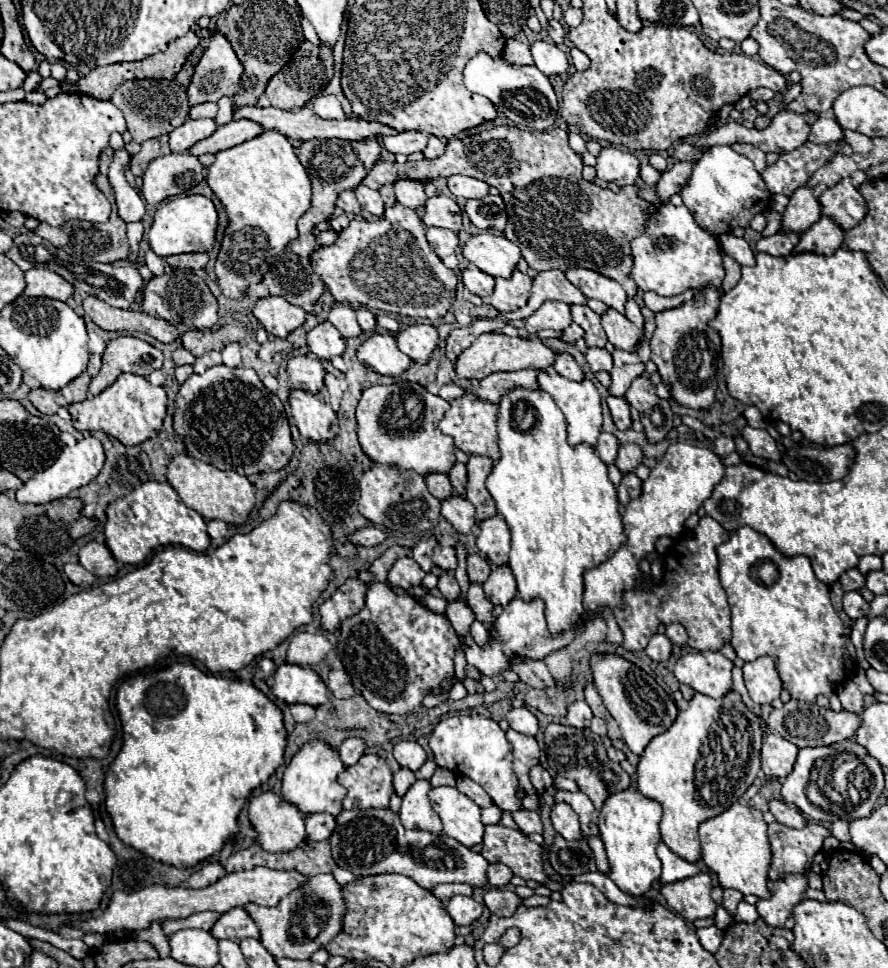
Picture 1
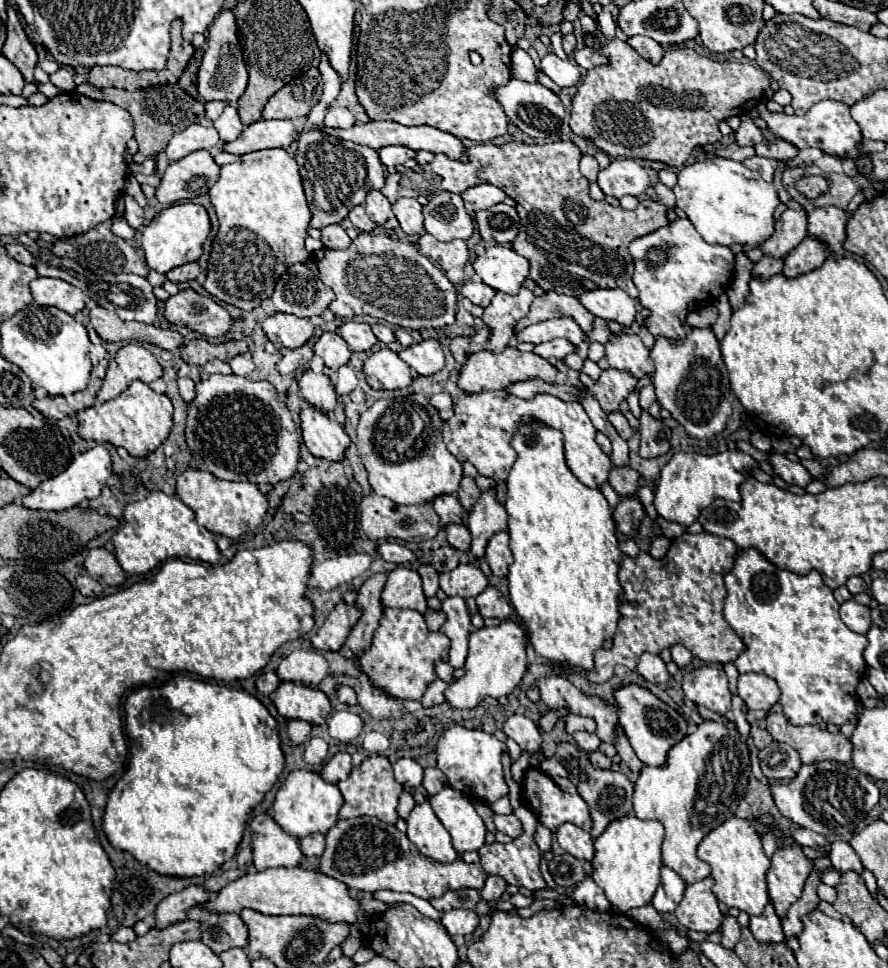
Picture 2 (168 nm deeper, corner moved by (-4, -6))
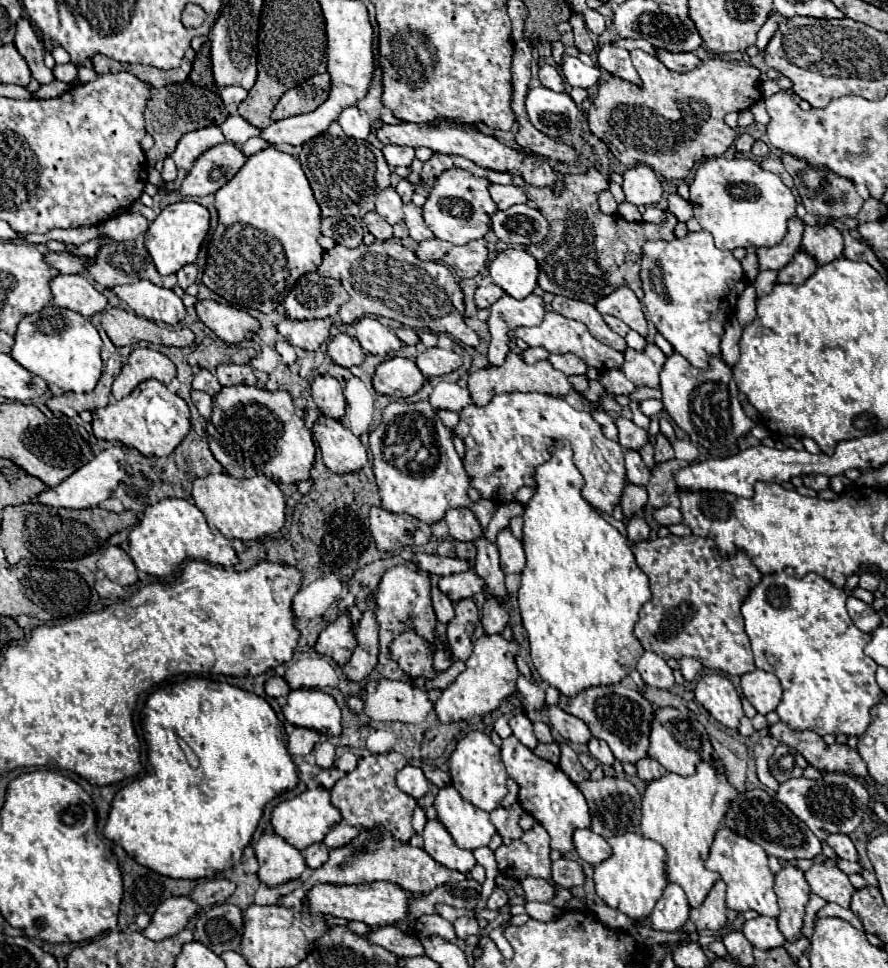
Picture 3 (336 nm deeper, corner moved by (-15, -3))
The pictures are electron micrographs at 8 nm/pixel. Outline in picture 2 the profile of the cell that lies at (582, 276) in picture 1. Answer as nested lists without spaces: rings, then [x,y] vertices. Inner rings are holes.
[[[592,290],[580,296],[580,302],[586,310],[590,310],[594,316],[604,318],[604,320],[614,320],[622,326],[632,326],[634,324],[634,314],[636,314],[636,304],[624,290]]]

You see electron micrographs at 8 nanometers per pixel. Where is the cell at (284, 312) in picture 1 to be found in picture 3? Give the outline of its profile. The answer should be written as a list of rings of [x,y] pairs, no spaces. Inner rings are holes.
[[[283,319],[277,325],[277,331],[287,343],[291,343],[293,347],[301,347],[305,351],[317,351],[319,345],[329,337],[329,329],[321,319],[313,321]]]

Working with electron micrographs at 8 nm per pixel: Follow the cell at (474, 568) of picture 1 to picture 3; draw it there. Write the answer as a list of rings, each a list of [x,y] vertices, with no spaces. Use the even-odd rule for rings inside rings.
[[[467,569],[463,573],[441,577],[439,579],[439,589],[443,593],[447,593],[453,603],[457,603],[465,597],[473,597],[475,593],[483,593],[485,583],[483,583],[483,577],[479,577],[475,573],[475,569]]]

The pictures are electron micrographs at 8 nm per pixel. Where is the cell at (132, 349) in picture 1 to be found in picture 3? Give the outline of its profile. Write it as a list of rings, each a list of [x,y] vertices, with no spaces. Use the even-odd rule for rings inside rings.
[[[137,347],[131,351],[127,363],[123,365],[121,373],[113,381],[113,397],[123,399],[129,395],[141,381],[157,379],[165,385],[175,377],[175,365],[171,359],[155,349]]]

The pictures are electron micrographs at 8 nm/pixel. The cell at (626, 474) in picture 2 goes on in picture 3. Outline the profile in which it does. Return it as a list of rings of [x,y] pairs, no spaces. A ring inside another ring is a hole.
[[[627,483],[627,487],[623,489],[623,495],[621,495],[621,507],[623,507],[625,517],[631,517],[637,511],[641,511],[645,503],[647,503],[645,487],[635,487],[635,483]]]

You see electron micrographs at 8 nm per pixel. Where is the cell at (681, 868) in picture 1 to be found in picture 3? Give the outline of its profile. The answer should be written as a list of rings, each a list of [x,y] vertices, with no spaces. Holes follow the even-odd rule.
[[[669,883],[651,913],[653,929],[677,931],[685,925],[687,917],[689,917],[687,895],[683,895],[683,889],[677,883]]]

